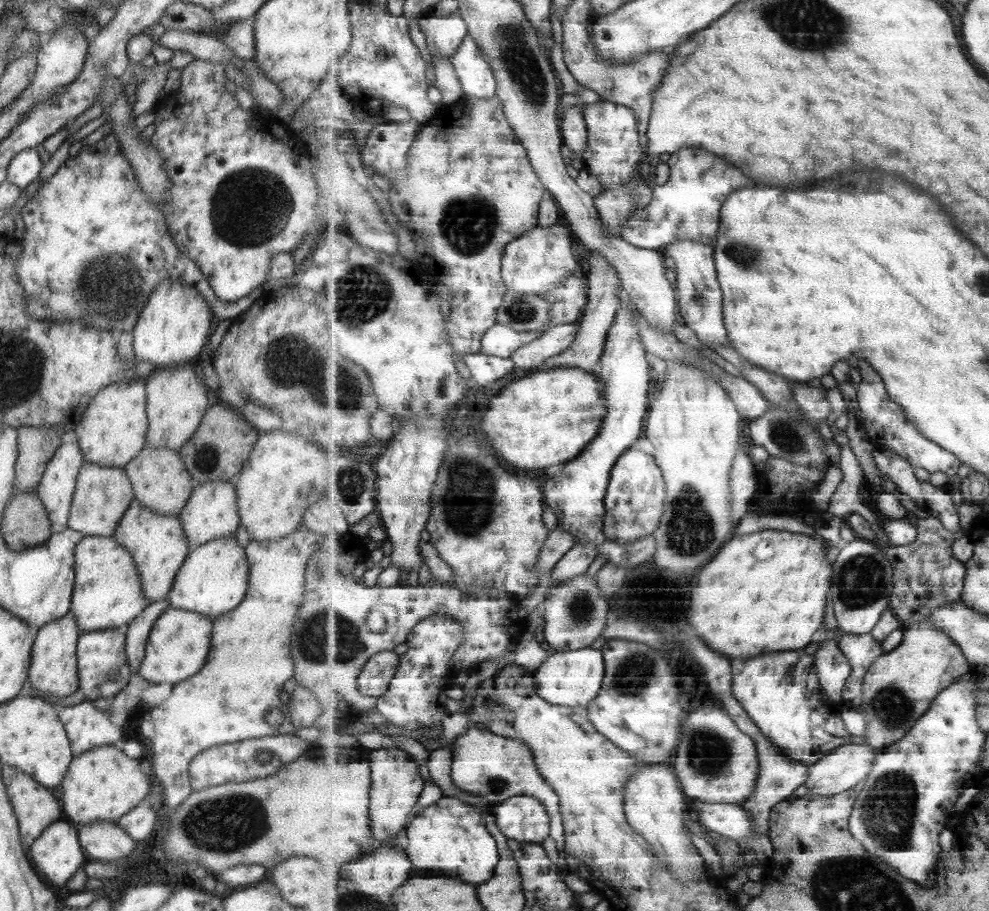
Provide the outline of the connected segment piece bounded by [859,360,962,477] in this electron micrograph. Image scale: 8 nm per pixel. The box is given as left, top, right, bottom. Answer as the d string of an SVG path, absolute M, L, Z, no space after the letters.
M861 360L861 372L863 372L863 384L859 386L859 402L861 402L861 412L864 418L863 426L869 432L871 444L878 448L893 449L914 467L924 467L929 473L943 472L948 477L955 476L962 463L958 455L945 450L938 443L927 438L923 432L919 431L919 428L915 427L915 424L909 422L902 406L890 397L882 375L865 360Z

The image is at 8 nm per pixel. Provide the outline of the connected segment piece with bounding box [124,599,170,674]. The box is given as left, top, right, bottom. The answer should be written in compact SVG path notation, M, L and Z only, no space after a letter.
M166 599L149 602L146 608L125 627L124 651L126 664L130 666L132 674L139 670L145 644L147 644L146 636L151 630L151 625L159 614L163 613L169 606L170 604Z

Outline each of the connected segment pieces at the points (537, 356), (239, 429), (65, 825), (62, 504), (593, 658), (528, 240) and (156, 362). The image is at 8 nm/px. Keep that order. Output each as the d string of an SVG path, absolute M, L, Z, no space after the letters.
M578 323L561 324L547 330L541 338L522 346L511 359L517 368L535 368L549 358L559 357L576 341Z
M224 403L213 404L206 410L195 433L177 451L195 482L221 479L234 483L255 440L255 429L239 414L235 414L235 411L226 407Z
M68 821L47 825L29 849L31 862L55 886L65 886L87 858L79 845L76 826Z
M71 435L64 437L33 490L48 514L53 531L67 527L75 479L83 461L75 439Z
M585 647L579 650L556 651L533 673L538 693L554 705L580 706L586 709L602 689L606 675L606 661L602 649Z
M562 213L561 218L553 226L543 228L539 225L523 233L506 246L502 258L502 277L508 290L542 297L547 296L551 290L557 290L561 286L561 281L565 281L578 270L577 251L574 245L573 232Z
M171 281L158 282L155 290L151 290L131 332L135 360L147 362L153 369L198 361L205 353L213 328L213 314L193 286Z

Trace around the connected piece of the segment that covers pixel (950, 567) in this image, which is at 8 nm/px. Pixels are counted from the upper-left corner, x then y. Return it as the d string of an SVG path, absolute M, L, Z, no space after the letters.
M932 515L927 519L919 519L916 527L918 537L915 542L901 546L889 545L885 549L885 555L895 570L889 608L900 618L904 626L925 621L936 608L961 601L967 576L967 566L957 560L953 552L958 534L947 530L944 524Z

